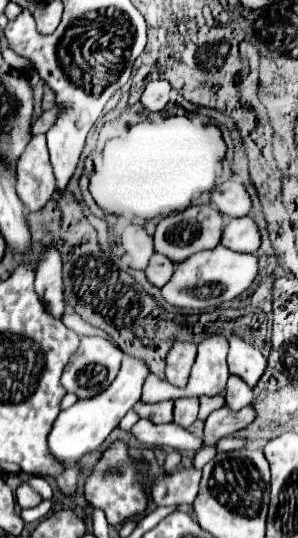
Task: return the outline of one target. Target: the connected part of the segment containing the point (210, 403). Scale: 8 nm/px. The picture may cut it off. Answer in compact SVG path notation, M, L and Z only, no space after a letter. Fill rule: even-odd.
M219 394L219 396L215 396L215 398L207 398L207 396L201 396L199 398L201 400L201 410L199 410L199 420L205 420L213 410L217 410L217 408L221 408L223 404L225 404L225 400L223 400L223 394Z

